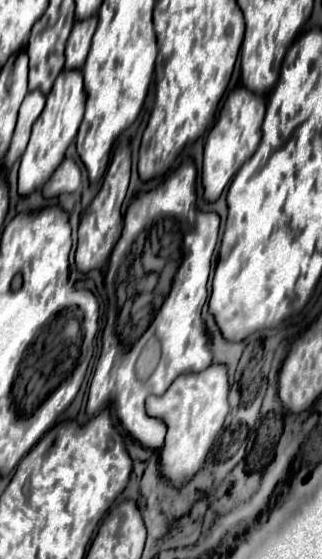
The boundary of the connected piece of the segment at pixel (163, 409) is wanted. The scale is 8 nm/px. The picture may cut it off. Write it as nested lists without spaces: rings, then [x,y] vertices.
[[[210,364],[206,370],[194,374],[180,374],[172,386],[158,398],[148,398],[148,414],[158,416],[166,422],[168,434],[166,444],[160,450],[162,474],[172,484],[182,484],[190,480],[206,460],[206,454],[220,432],[224,418],[228,414],[228,375],[224,364]]]

